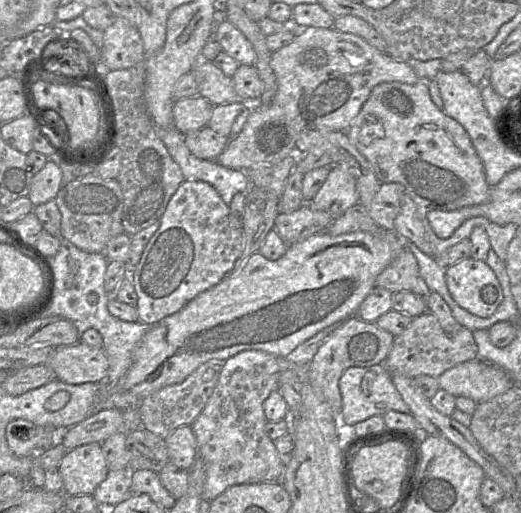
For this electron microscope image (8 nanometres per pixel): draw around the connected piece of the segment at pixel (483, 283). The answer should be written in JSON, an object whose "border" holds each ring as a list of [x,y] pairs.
{"border":[[[465,259],[445,269],[448,291],[456,303],[481,318],[491,317],[503,301],[501,284],[482,260]]]}

